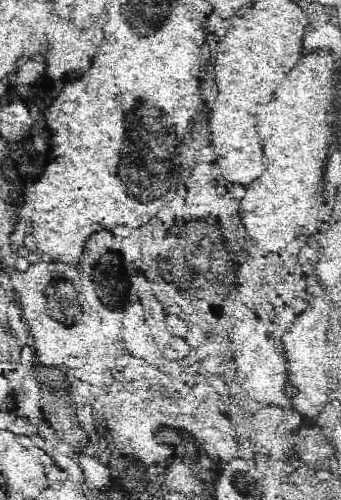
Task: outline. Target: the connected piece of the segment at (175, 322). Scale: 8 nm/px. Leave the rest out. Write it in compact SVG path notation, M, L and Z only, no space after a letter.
M169 315L169 331L171 331L171 335L175 335L175 337L185 337L187 325L183 323L183 319L179 319L179 317L175 317L175 315Z

